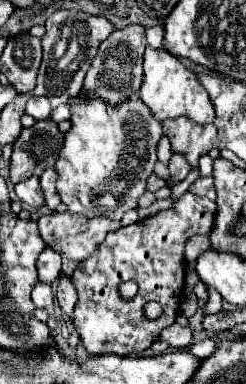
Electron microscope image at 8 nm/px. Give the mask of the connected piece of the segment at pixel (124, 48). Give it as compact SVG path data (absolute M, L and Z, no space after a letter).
M127 25L123 29L113 31L101 43L97 57L93 59L91 69L87 71L83 91L87 91L89 95L97 95L111 105L117 105L121 99L139 93L141 81L143 81L143 51L145 51L145 47L147 47L147 41L145 41L143 25Z

